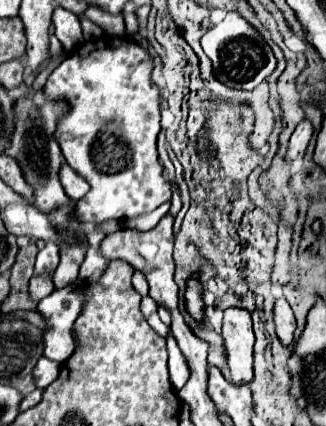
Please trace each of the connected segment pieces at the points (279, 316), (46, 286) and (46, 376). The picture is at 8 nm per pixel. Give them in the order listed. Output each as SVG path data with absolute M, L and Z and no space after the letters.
M284 298L276 300L274 324L276 324L276 332L278 332L282 346L290 346L290 342L294 338L294 330L296 330L296 318L294 318L292 308L288 306L288 302Z
M32 276L30 278L30 296L34 300L42 300L44 296L48 296L54 290L52 284L52 276Z
M42 356L42 358L38 360L36 368L34 368L36 386L38 386L40 390L44 390L46 386L50 386L50 384L56 380L58 372L60 372L60 366L58 366L56 362L52 362L52 360L48 360L48 358L44 358L44 356Z

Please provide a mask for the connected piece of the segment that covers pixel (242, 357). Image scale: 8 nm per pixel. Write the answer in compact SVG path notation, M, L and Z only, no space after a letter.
M242 308L224 310L222 336L224 336L226 354L228 354L228 368L232 374L232 382L248 384L248 380L254 378L254 372L252 372L254 332L252 332L250 312Z

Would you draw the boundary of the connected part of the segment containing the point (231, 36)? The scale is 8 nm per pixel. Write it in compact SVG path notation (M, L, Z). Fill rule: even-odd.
M228 12L228 16L220 24L210 28L200 38L200 44L202 44L204 54L212 60L216 78L230 88L252 90L258 84L262 84L276 68L276 56L272 48L258 34L258 30L248 20L244 20L238 12Z

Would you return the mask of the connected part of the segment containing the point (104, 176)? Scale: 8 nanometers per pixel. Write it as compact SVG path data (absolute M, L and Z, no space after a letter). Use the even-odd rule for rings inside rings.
M104 36L88 40L78 46L46 80L44 94L48 100L66 100L70 110L60 118L54 138L64 154L64 160L90 184L88 194L76 202L80 222L126 220L144 212L156 210L160 204L172 200L172 186L162 176L158 162L156 138L160 134L160 90L152 84L154 60L132 38Z

